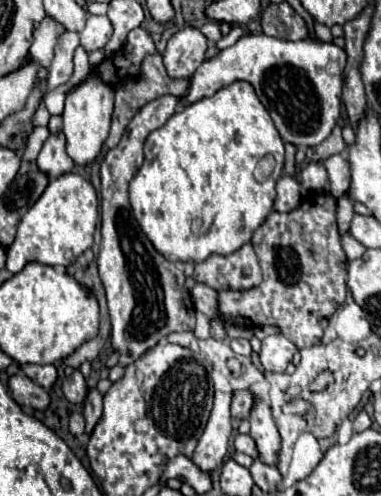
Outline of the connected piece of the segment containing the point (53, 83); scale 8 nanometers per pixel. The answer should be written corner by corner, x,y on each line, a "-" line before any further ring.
65,33
61,37
61,43
57,43
57,51
55,51
55,59
53,59
53,67
49,69
49,77
43,85
43,97
59,87
61,83
65,83
71,73
73,73
73,51
79,45
79,35
77,33

